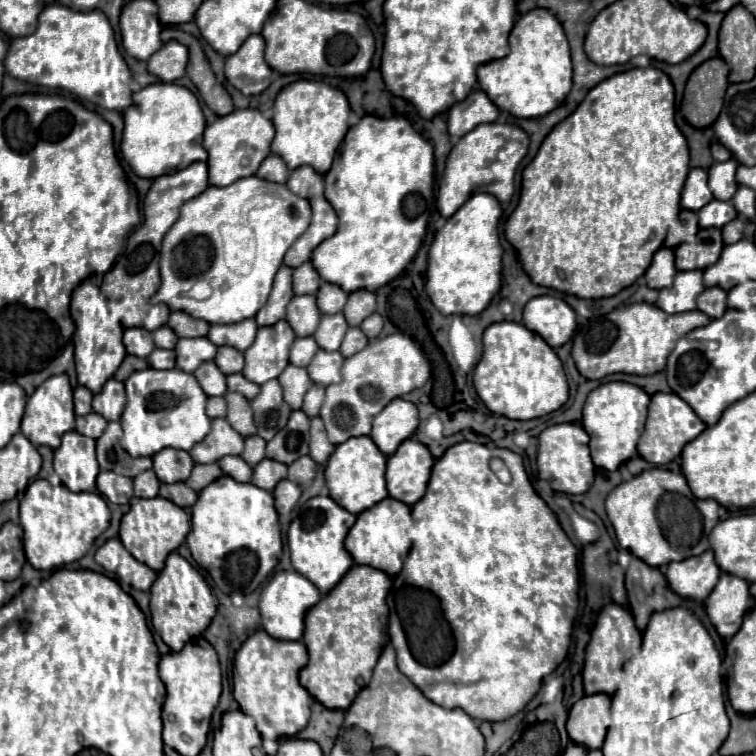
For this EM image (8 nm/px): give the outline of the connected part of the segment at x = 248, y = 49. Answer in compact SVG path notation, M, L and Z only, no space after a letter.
M261 35L249 37L239 53L225 61L225 77L243 95L259 95L271 85L273 69L265 61L265 41Z

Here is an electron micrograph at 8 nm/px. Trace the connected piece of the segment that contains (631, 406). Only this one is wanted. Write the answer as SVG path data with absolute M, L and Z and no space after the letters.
M623 381L603 383L587 395L583 407L583 427L591 437L589 447L591 447L593 463L597 467L615 471L621 463L637 455L635 447L645 427L647 405L649 405L649 395L641 387Z

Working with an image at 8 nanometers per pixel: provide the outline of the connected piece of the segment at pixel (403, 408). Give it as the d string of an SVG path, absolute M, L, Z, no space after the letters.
M397 397L373 419L371 439L385 455L391 455L401 441L413 435L417 425L417 407L411 401Z

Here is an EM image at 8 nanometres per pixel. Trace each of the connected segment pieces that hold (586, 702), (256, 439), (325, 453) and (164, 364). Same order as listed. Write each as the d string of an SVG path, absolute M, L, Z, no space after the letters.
M605 693L587 695L579 699L569 711L569 737L575 743L585 745L587 749L601 749L609 725L609 707L611 697Z
M251 435L245 439L245 451L241 453L241 457L249 463L249 465L257 465L263 457L265 457L265 441L259 435Z
M313 417L313 419L311 419L309 455L311 455L317 463L325 463L333 451L335 451L335 445L329 443L329 439L327 439L327 435L325 435L323 421L321 421L319 417Z
M155 349L151 357L147 357L153 369L173 369L175 367L175 353L169 349Z

